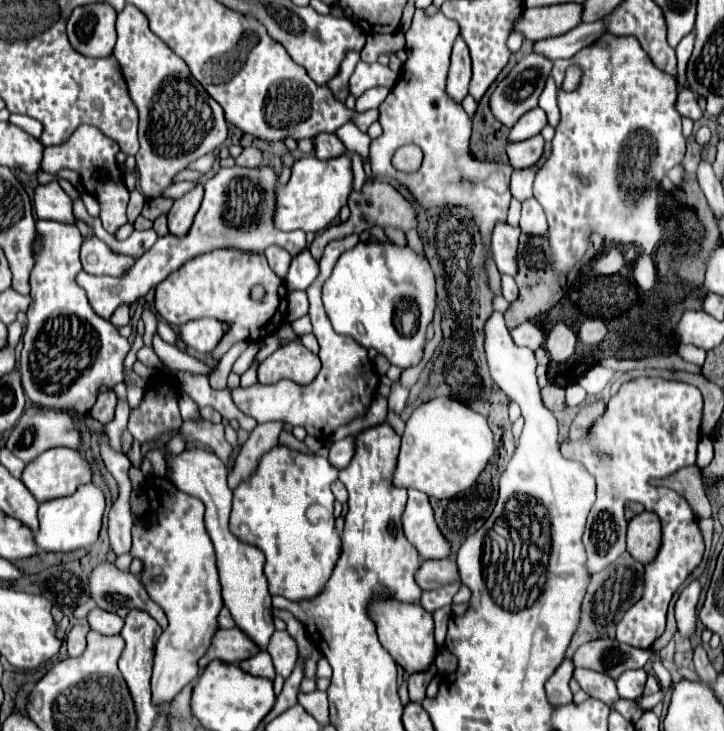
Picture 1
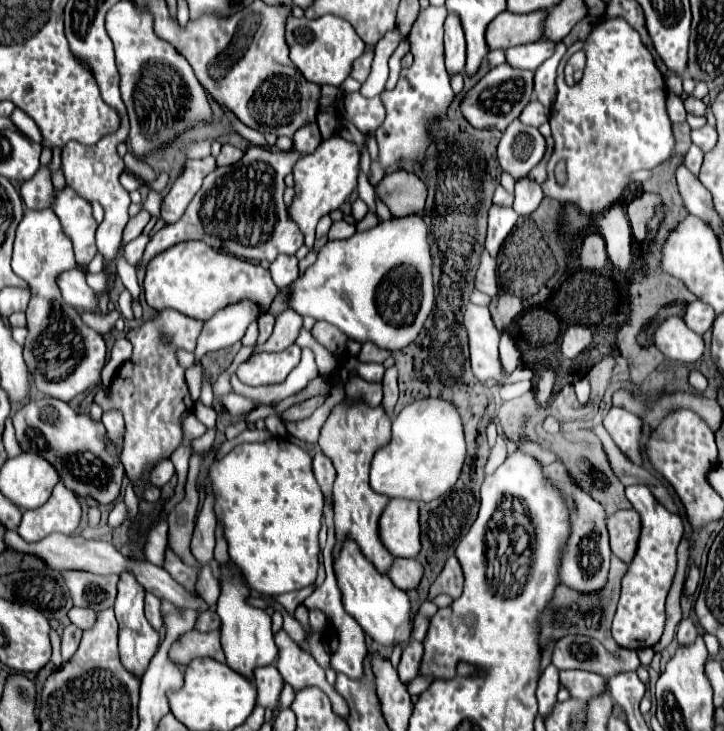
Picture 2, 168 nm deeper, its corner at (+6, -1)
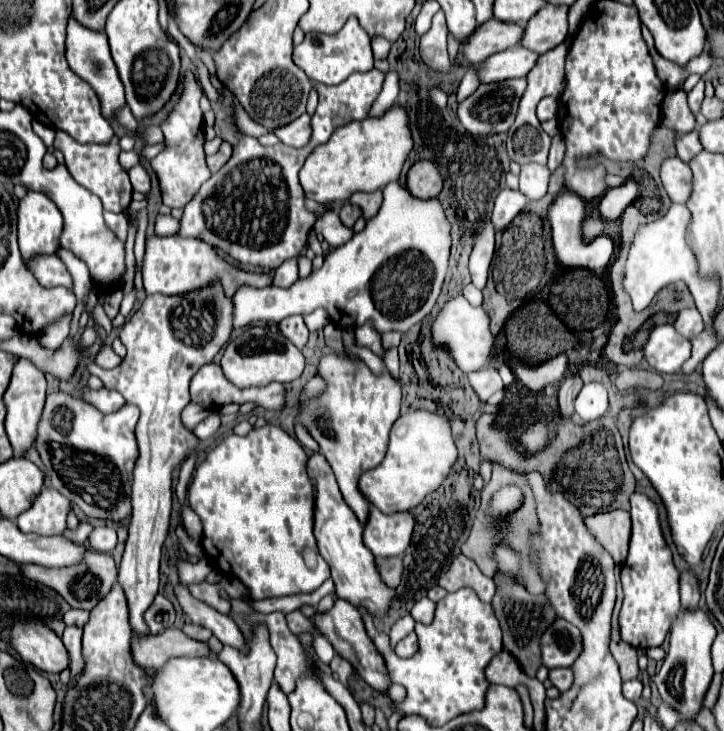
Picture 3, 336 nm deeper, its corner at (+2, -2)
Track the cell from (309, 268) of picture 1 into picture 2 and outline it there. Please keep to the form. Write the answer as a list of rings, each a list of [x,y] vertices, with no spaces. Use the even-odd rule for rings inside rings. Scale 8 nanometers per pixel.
[[[278,255],[278,259],[270,265],[270,275],[278,289],[292,285],[298,279],[298,259],[290,255]]]

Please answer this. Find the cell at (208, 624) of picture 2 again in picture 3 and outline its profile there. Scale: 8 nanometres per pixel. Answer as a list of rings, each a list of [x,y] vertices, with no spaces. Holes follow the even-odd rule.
[[[186,624],[184,628],[182,628],[182,632],[186,634],[186,636],[190,636],[190,638],[196,638],[196,640],[200,640],[200,642],[206,642],[212,634],[206,630],[206,628],[202,628],[202,626],[196,626],[196,624]]]

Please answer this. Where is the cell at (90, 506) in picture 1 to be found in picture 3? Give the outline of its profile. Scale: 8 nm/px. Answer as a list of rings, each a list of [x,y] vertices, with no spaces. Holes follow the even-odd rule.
[[[44,488],[34,504],[18,516],[18,528],[22,532],[32,532],[40,536],[56,536],[66,528],[70,500],[64,498],[54,488]]]

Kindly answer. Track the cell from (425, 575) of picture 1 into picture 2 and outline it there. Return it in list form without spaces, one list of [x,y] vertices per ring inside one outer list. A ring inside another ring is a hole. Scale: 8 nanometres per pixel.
[[[394,559],[388,577],[398,589],[410,591],[422,581],[422,563],[418,563],[416,559]]]

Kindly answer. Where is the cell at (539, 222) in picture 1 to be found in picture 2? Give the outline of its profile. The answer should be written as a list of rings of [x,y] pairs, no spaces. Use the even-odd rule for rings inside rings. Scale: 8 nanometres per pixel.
[[[520,179],[516,183],[516,197],[514,197],[514,211],[520,215],[520,217],[528,217],[532,215],[540,201],[542,201],[542,189],[536,181],[530,181],[530,179]]]

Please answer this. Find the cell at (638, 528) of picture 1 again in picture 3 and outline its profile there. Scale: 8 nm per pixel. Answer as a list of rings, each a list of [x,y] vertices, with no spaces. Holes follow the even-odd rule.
[[[624,510],[596,512],[586,516],[586,528],[606,548],[616,564],[622,564],[628,556],[630,542],[630,514]]]

